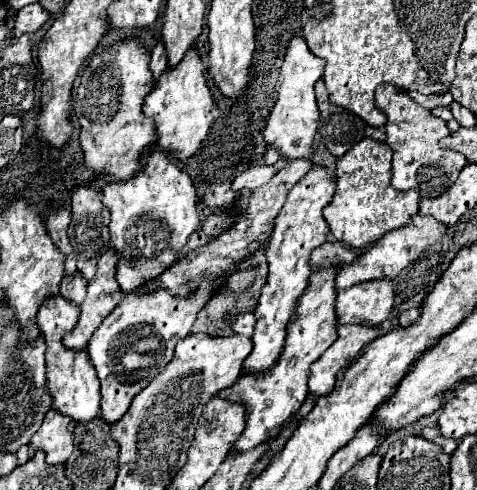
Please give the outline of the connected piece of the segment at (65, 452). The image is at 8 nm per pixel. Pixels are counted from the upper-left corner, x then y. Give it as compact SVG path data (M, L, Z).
M50 409L44 417L42 427L30 441L30 455L42 449L46 453L48 465L64 465L72 453L74 441L70 427L74 427L70 417L64 417L62 413L56 413L56 409Z

